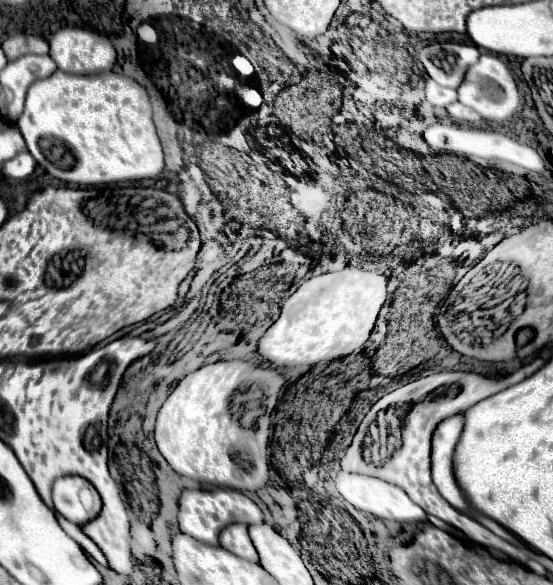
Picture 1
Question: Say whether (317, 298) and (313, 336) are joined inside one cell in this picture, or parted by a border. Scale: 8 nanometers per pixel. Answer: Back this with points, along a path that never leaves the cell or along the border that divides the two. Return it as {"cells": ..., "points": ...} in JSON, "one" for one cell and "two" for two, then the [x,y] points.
{"cells":"one","points":[[328,321]]}

